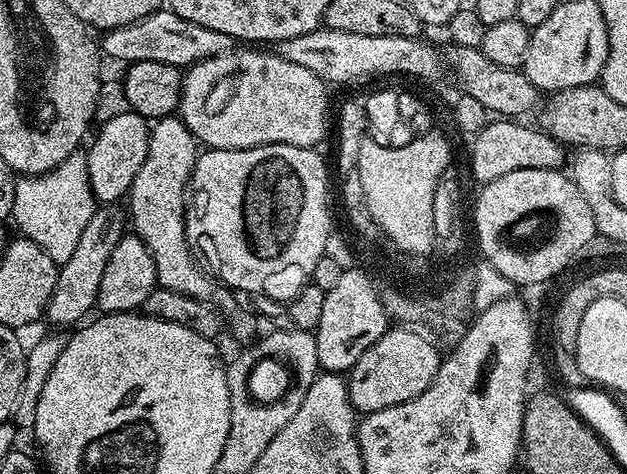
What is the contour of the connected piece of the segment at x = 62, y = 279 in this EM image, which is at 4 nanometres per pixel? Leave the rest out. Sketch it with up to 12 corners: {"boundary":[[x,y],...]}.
{"boundary":[[98,207],[47,305],[52,327],[82,323],[129,226]]}

